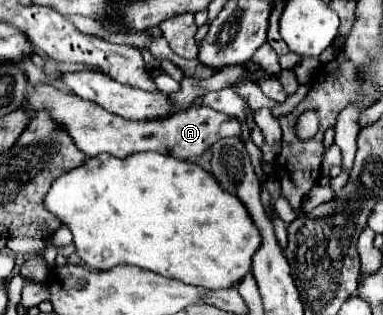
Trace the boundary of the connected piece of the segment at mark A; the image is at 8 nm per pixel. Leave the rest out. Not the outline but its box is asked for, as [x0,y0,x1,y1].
[25,83,241,159]

